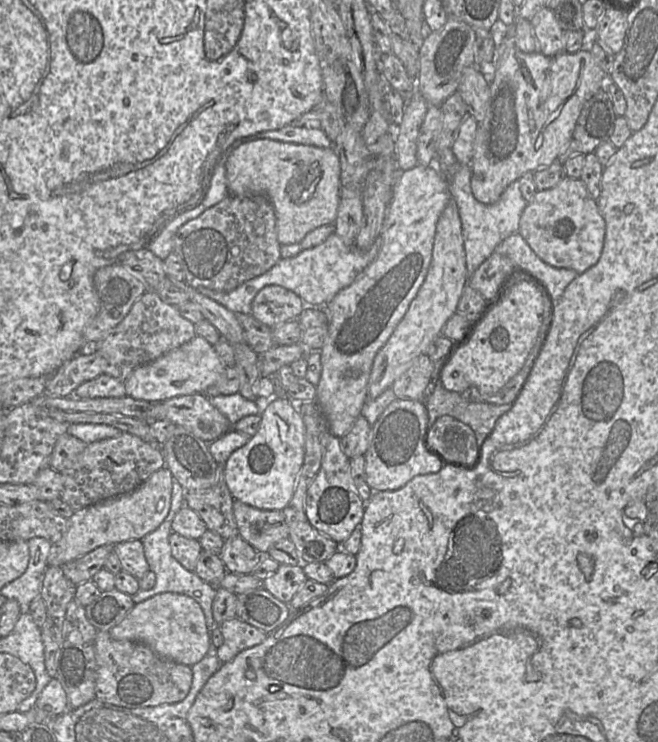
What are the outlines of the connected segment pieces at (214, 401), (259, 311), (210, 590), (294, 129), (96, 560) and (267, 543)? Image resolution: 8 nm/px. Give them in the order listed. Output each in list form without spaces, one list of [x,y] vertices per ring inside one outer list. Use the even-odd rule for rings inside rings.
[[[236,393],[232,395],[208,397],[208,399],[211,405],[226,416],[233,429],[234,425],[246,416],[261,416],[268,404],[279,398],[274,395],[271,398],[257,398],[255,401],[249,401],[243,398],[239,393]]]
[[[277,285],[260,290],[252,302],[251,315],[272,330],[290,320],[297,320],[306,304],[294,292]]]
[[[174,480],[171,495],[171,506],[168,515],[164,521],[154,531],[145,535],[141,541],[144,547],[144,553],[149,565],[150,571],[156,575],[155,586],[150,590],[138,591],[132,596],[135,604],[143,602],[157,594],[164,592],[179,593],[191,597],[201,606],[206,620],[206,626],[211,632],[214,628],[218,627],[213,618],[212,604],[219,586],[211,585],[203,581],[194,571],[185,569],[172,555],[169,537],[172,533],[172,521],[182,506],[185,505],[185,497],[187,492],[183,487]]]
[[[287,125],[278,130],[271,130],[260,132],[248,137],[236,140],[227,150],[227,156],[234,148],[239,146],[242,142],[267,138],[275,141],[310,145],[319,148],[329,148],[332,146],[331,141],[328,139],[324,131],[320,129],[304,128],[300,126]]]
[[[106,544],[95,548],[87,554],[64,564],[61,568],[65,576],[75,585],[91,581],[102,568],[106,558],[114,550],[114,545]]]
[[[235,500],[233,514],[238,535],[265,556],[277,541],[288,538],[288,526],[282,510],[261,510]]]

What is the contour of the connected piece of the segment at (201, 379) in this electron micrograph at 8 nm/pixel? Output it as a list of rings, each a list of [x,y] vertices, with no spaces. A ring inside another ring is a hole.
[[[195,336],[175,350],[136,368],[124,381],[126,396],[157,403],[177,396],[204,394],[219,381],[225,370],[214,346],[204,338]]]

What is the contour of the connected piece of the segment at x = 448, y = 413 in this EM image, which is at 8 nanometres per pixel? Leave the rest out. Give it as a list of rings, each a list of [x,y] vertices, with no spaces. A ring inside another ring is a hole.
[[[439,379],[433,385],[432,392],[426,397],[424,403],[429,419],[425,438],[427,449],[447,461],[460,463],[464,467],[476,464],[479,459],[480,446],[493,430],[498,418],[512,405],[467,401],[460,393],[445,389]]]

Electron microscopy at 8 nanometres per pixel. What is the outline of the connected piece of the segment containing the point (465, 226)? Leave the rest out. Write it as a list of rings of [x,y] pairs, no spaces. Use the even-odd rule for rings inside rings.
[[[457,163],[452,172],[444,174],[449,181],[451,201],[456,204],[459,211],[466,253],[466,267],[470,277],[504,239],[518,233],[520,218],[528,202],[521,193],[518,181],[511,183],[497,202],[489,205],[479,202],[471,190],[471,168],[468,164]]]

